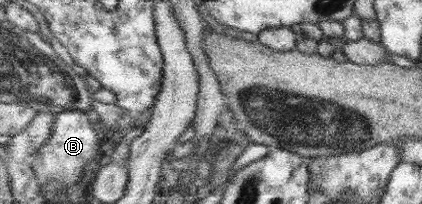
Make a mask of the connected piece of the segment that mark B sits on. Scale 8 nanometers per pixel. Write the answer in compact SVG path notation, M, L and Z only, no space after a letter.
M64 111L58 114L52 140L44 144L31 159L33 168L40 177L42 188L48 181L54 180L64 181L68 187L79 183L84 175L86 164L100 157L101 137L94 130L93 122L94 115L84 111Z

